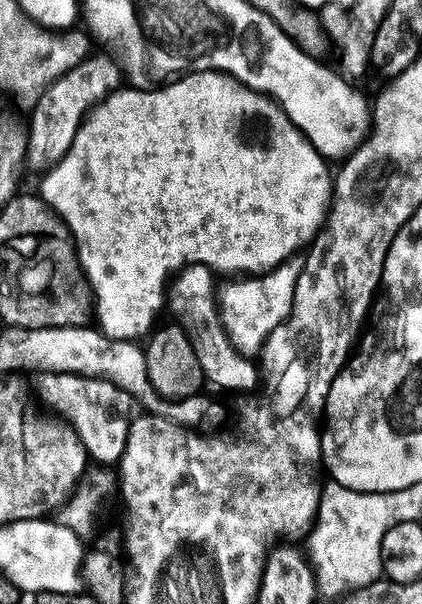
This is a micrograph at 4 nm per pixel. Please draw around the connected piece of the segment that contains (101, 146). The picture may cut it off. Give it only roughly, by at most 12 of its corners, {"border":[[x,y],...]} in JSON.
{"border":[[222,71],[109,92],[38,194],[94,319],[171,267],[251,277],[328,217],[329,160]]}

